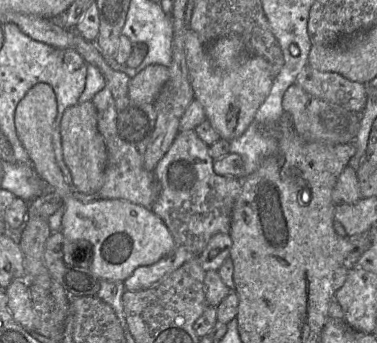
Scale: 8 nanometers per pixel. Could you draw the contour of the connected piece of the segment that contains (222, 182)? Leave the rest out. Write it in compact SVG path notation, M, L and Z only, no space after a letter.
M195 130L180 131L171 147L153 170L161 184L161 193L151 210L166 224L174 238L170 253L158 262L140 266L124 281L125 290L138 291L151 287L187 261L199 257L217 233L230 233L234 203L242 189L242 180L215 173L209 146Z

